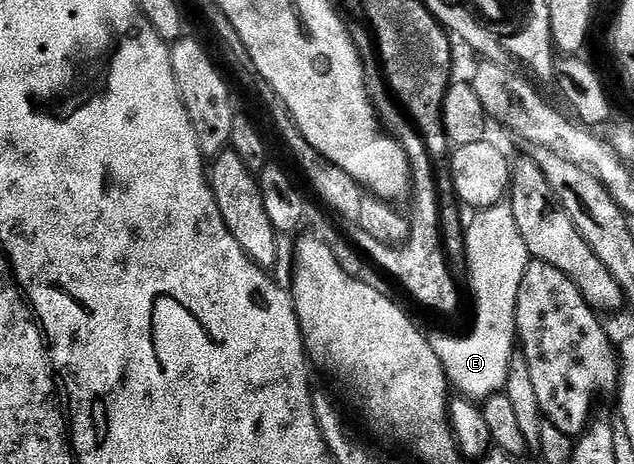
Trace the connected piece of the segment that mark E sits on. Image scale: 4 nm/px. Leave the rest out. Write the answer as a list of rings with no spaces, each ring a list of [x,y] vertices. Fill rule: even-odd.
[[[509,200],[499,202],[497,205],[491,206],[489,209],[476,211],[472,215],[473,220],[468,221],[464,234],[466,236],[466,256],[467,256],[467,281],[471,284],[471,290],[473,292],[473,298],[475,300],[475,324],[473,330],[468,334],[467,338],[459,338],[457,336],[447,336],[445,334],[433,334],[431,339],[431,347],[433,352],[436,353],[437,358],[441,361],[442,368],[446,372],[448,383],[457,391],[462,397],[465,397],[473,402],[483,402],[488,398],[502,393],[505,388],[506,381],[508,380],[508,369],[510,362],[514,354],[517,352],[517,337],[518,330],[516,328],[516,308],[517,308],[517,296],[520,294],[521,280],[524,278],[524,273],[527,271],[528,264],[531,261],[528,249],[525,247],[525,242],[521,238],[520,232],[517,231],[516,220],[513,218],[512,204]]]

